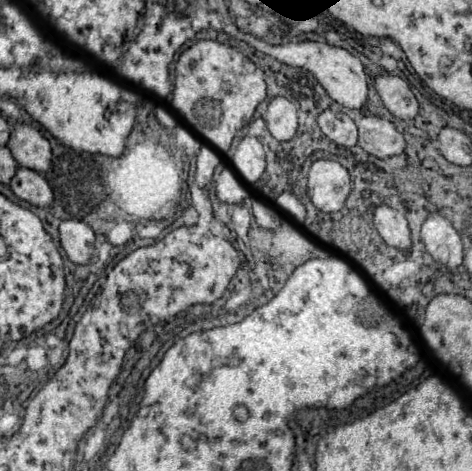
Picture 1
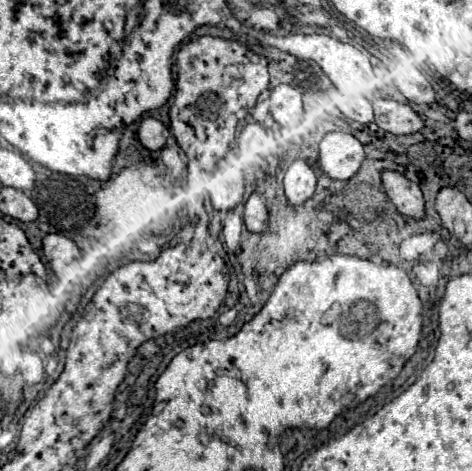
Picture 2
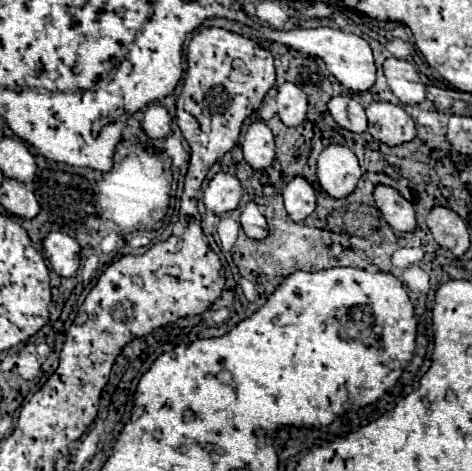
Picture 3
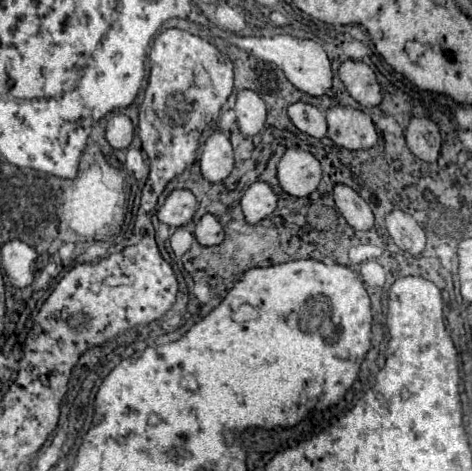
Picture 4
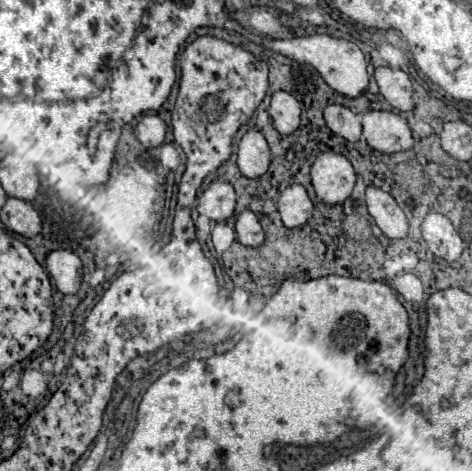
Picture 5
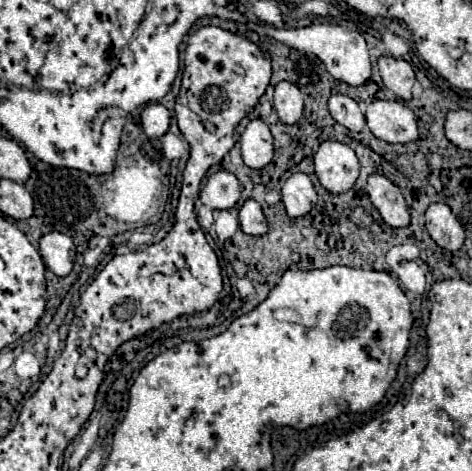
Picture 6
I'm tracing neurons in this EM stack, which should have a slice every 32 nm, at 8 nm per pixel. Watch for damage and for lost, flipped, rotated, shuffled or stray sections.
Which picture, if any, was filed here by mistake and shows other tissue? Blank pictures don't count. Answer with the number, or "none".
none

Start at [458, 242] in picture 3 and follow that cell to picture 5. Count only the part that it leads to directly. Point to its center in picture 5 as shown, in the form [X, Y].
[440, 235]

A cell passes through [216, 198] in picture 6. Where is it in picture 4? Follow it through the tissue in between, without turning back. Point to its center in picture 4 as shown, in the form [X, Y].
[178, 210]

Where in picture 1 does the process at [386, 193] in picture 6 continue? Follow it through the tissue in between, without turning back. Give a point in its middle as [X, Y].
[394, 230]

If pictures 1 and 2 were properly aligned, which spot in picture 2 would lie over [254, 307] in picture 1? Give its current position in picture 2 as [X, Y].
[245, 322]

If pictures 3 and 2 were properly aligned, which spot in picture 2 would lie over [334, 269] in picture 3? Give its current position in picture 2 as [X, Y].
[334, 257]

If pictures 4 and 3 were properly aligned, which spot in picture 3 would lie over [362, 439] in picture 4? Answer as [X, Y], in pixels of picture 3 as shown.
[401, 439]

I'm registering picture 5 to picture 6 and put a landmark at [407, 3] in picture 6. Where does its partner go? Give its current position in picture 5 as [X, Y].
[403, 12]

